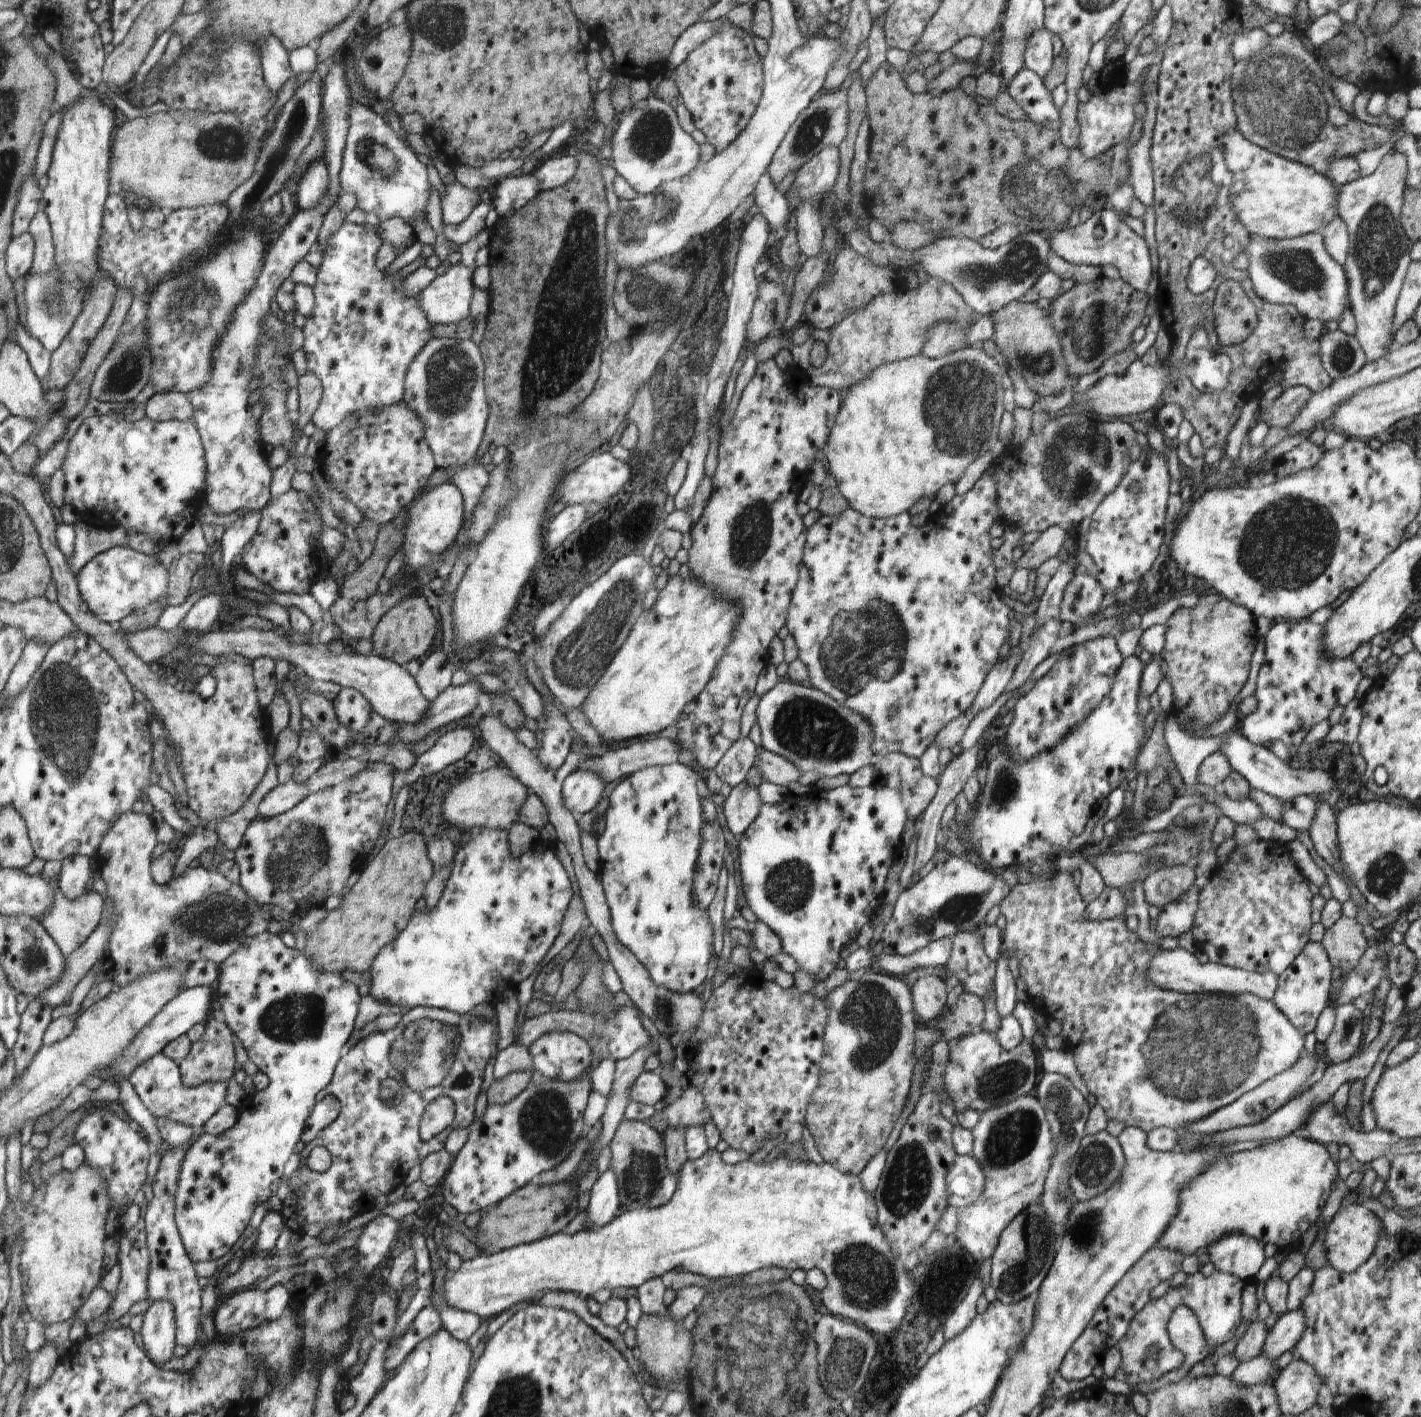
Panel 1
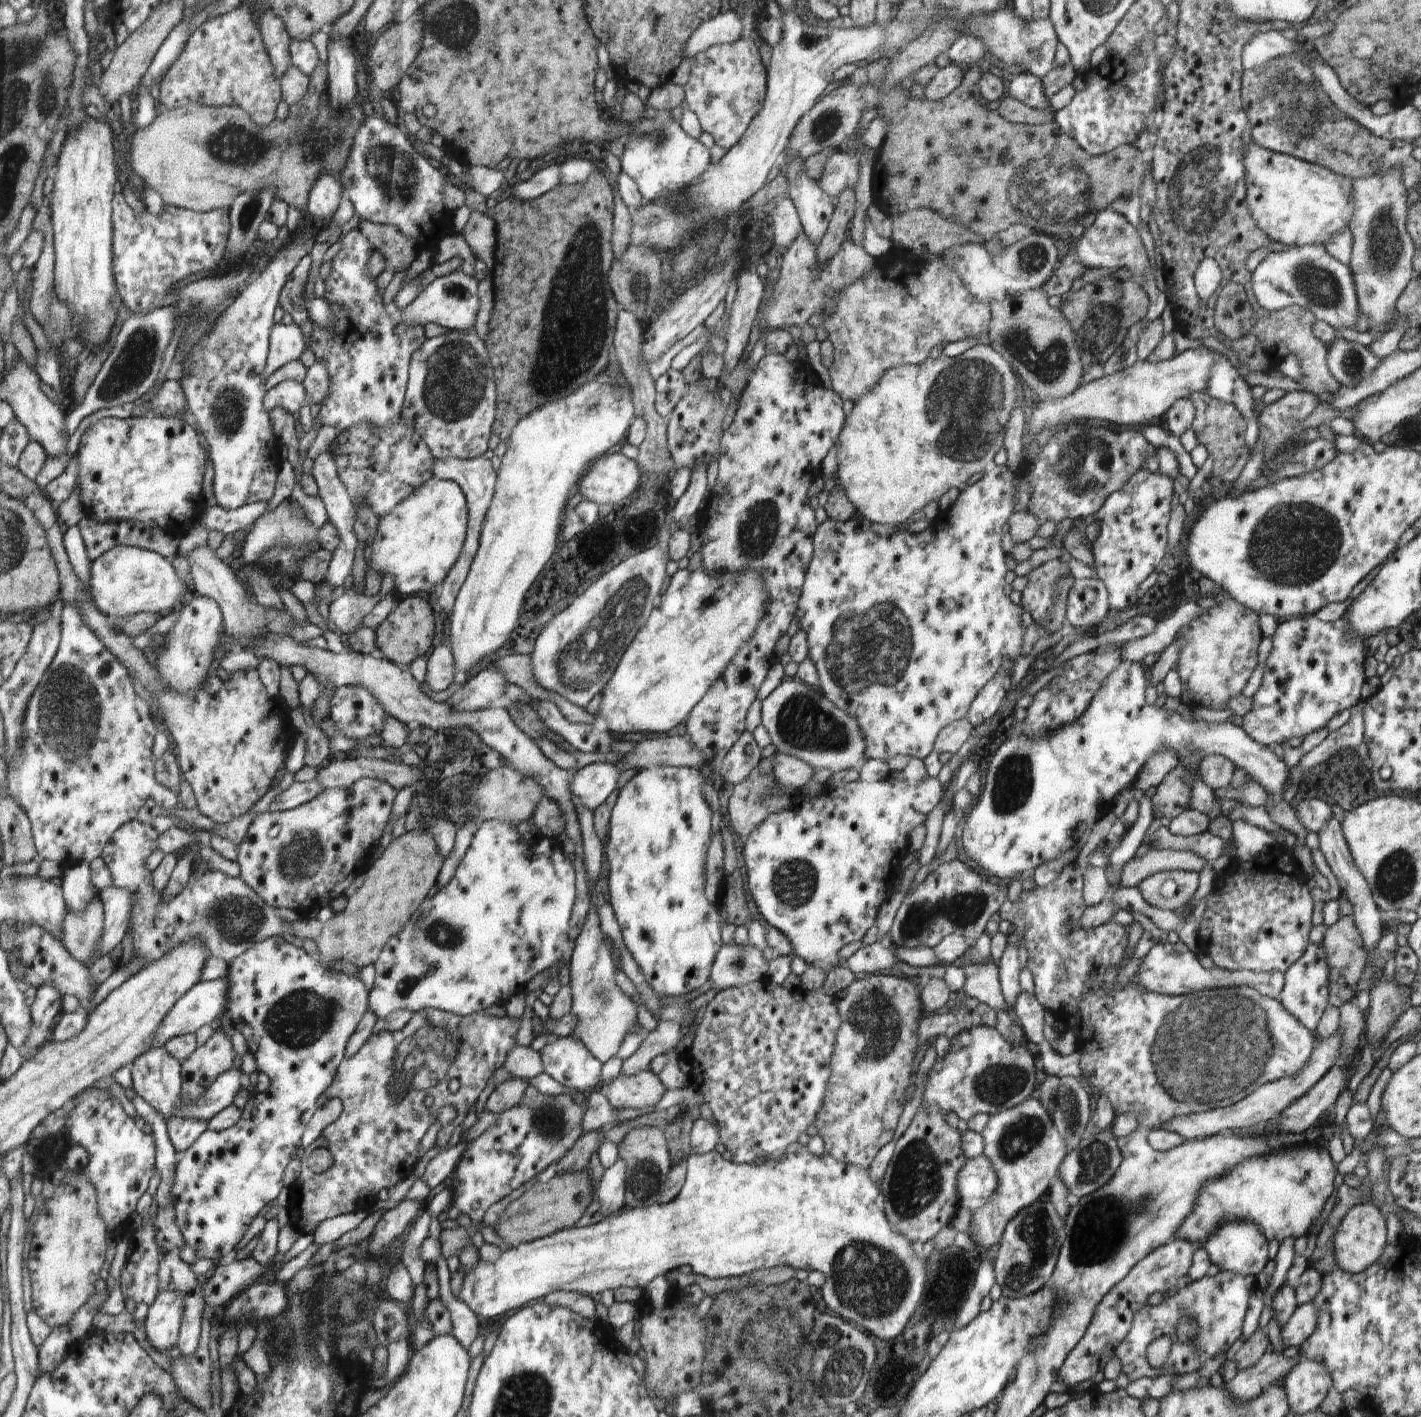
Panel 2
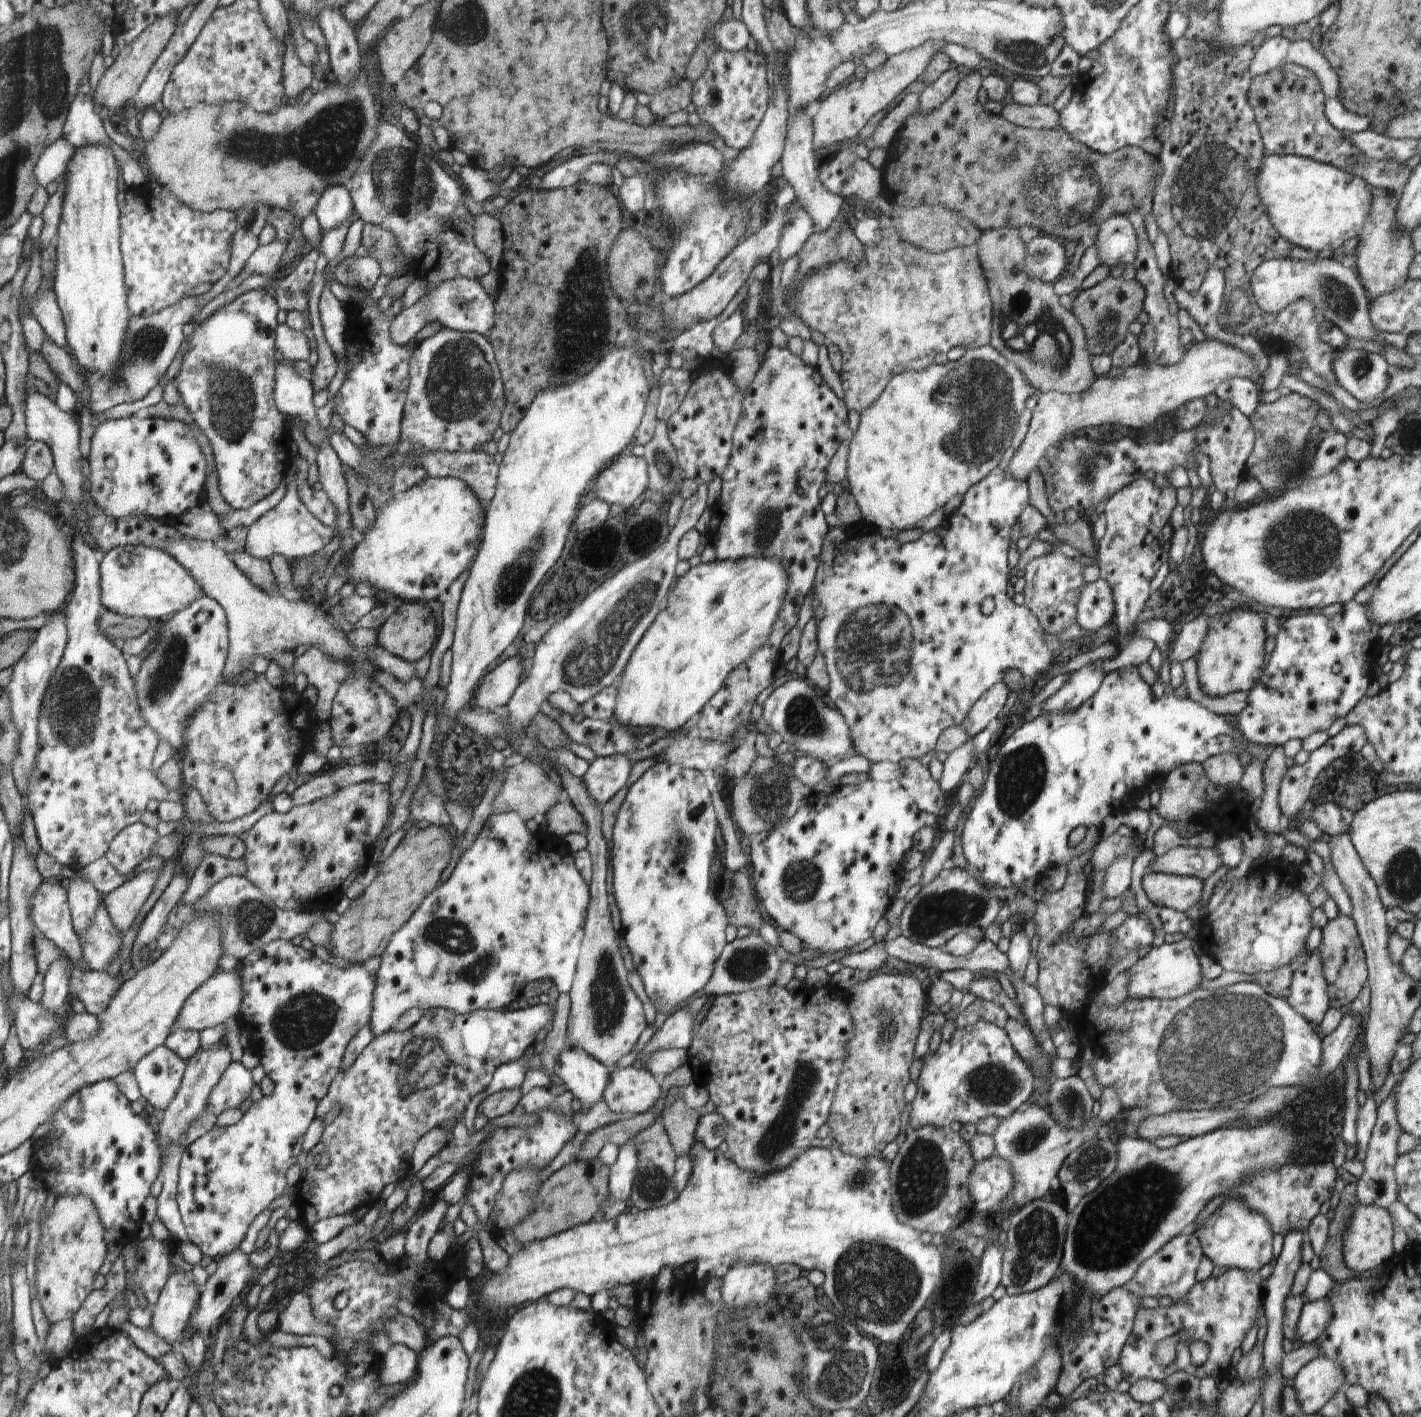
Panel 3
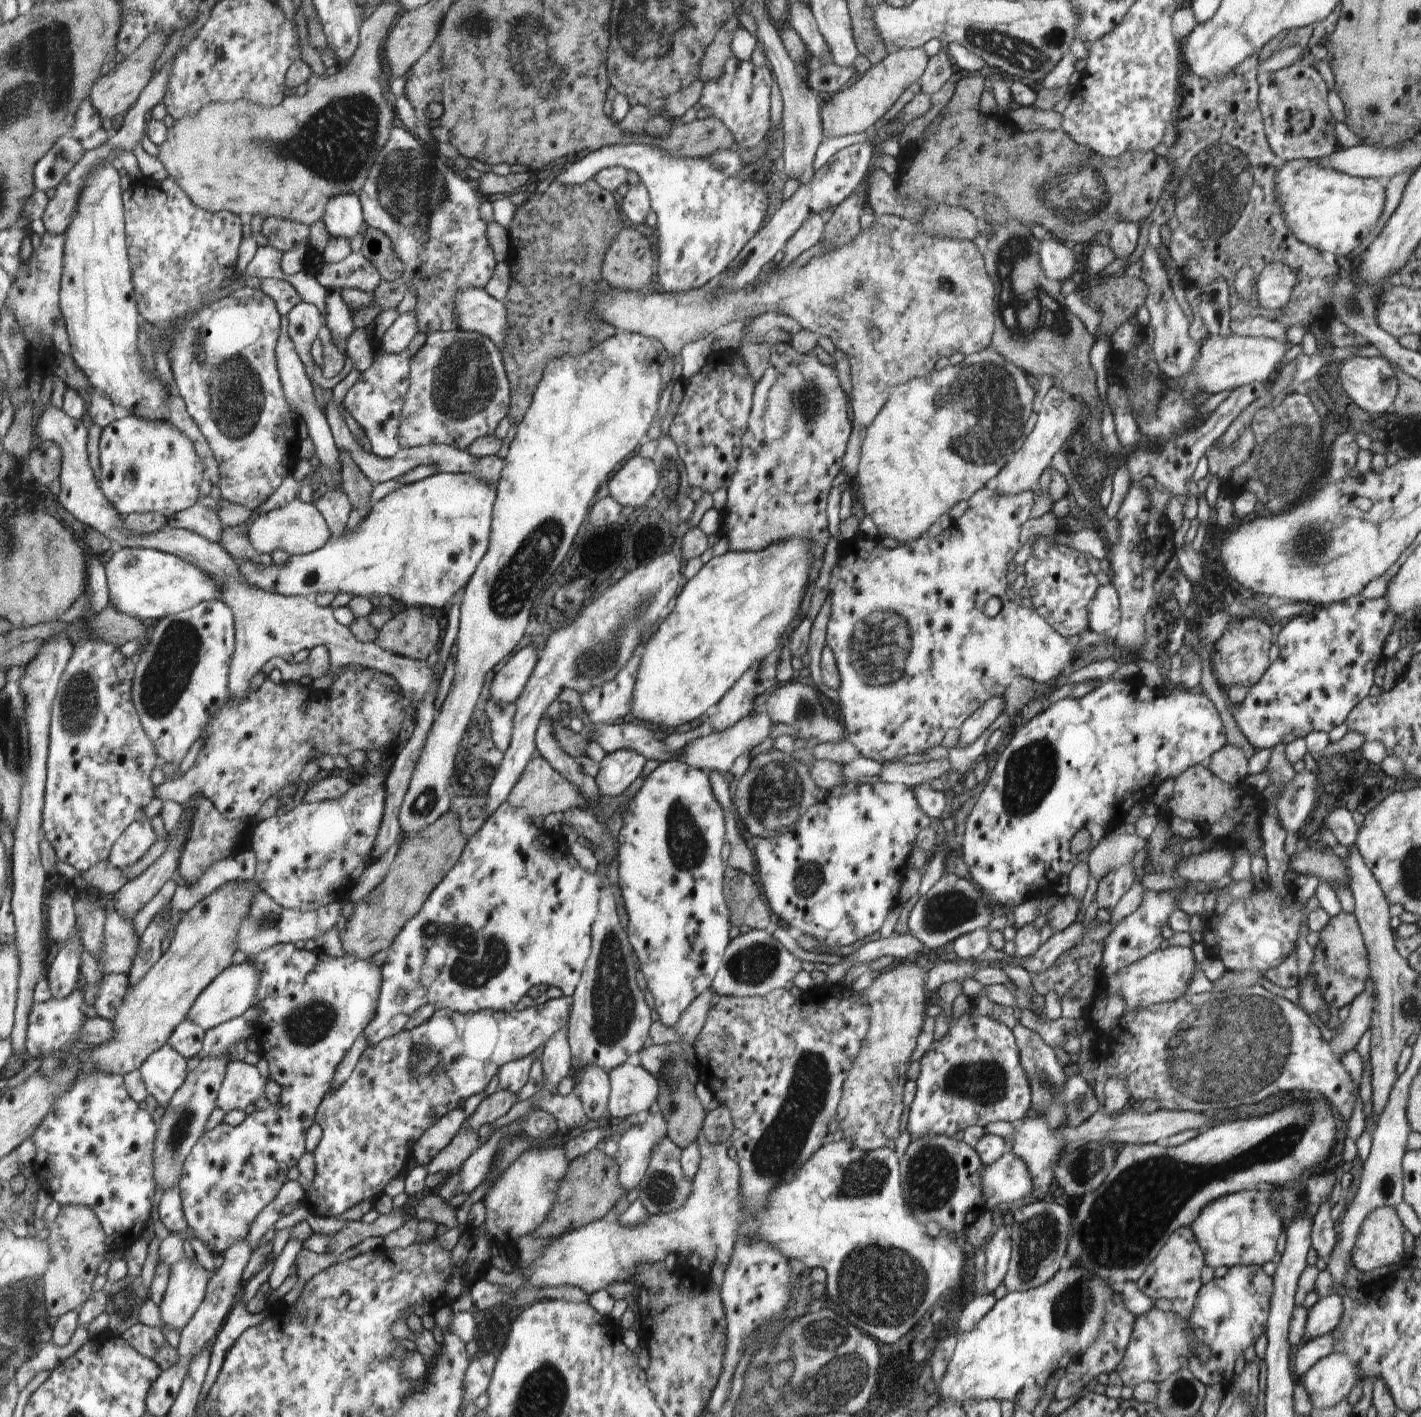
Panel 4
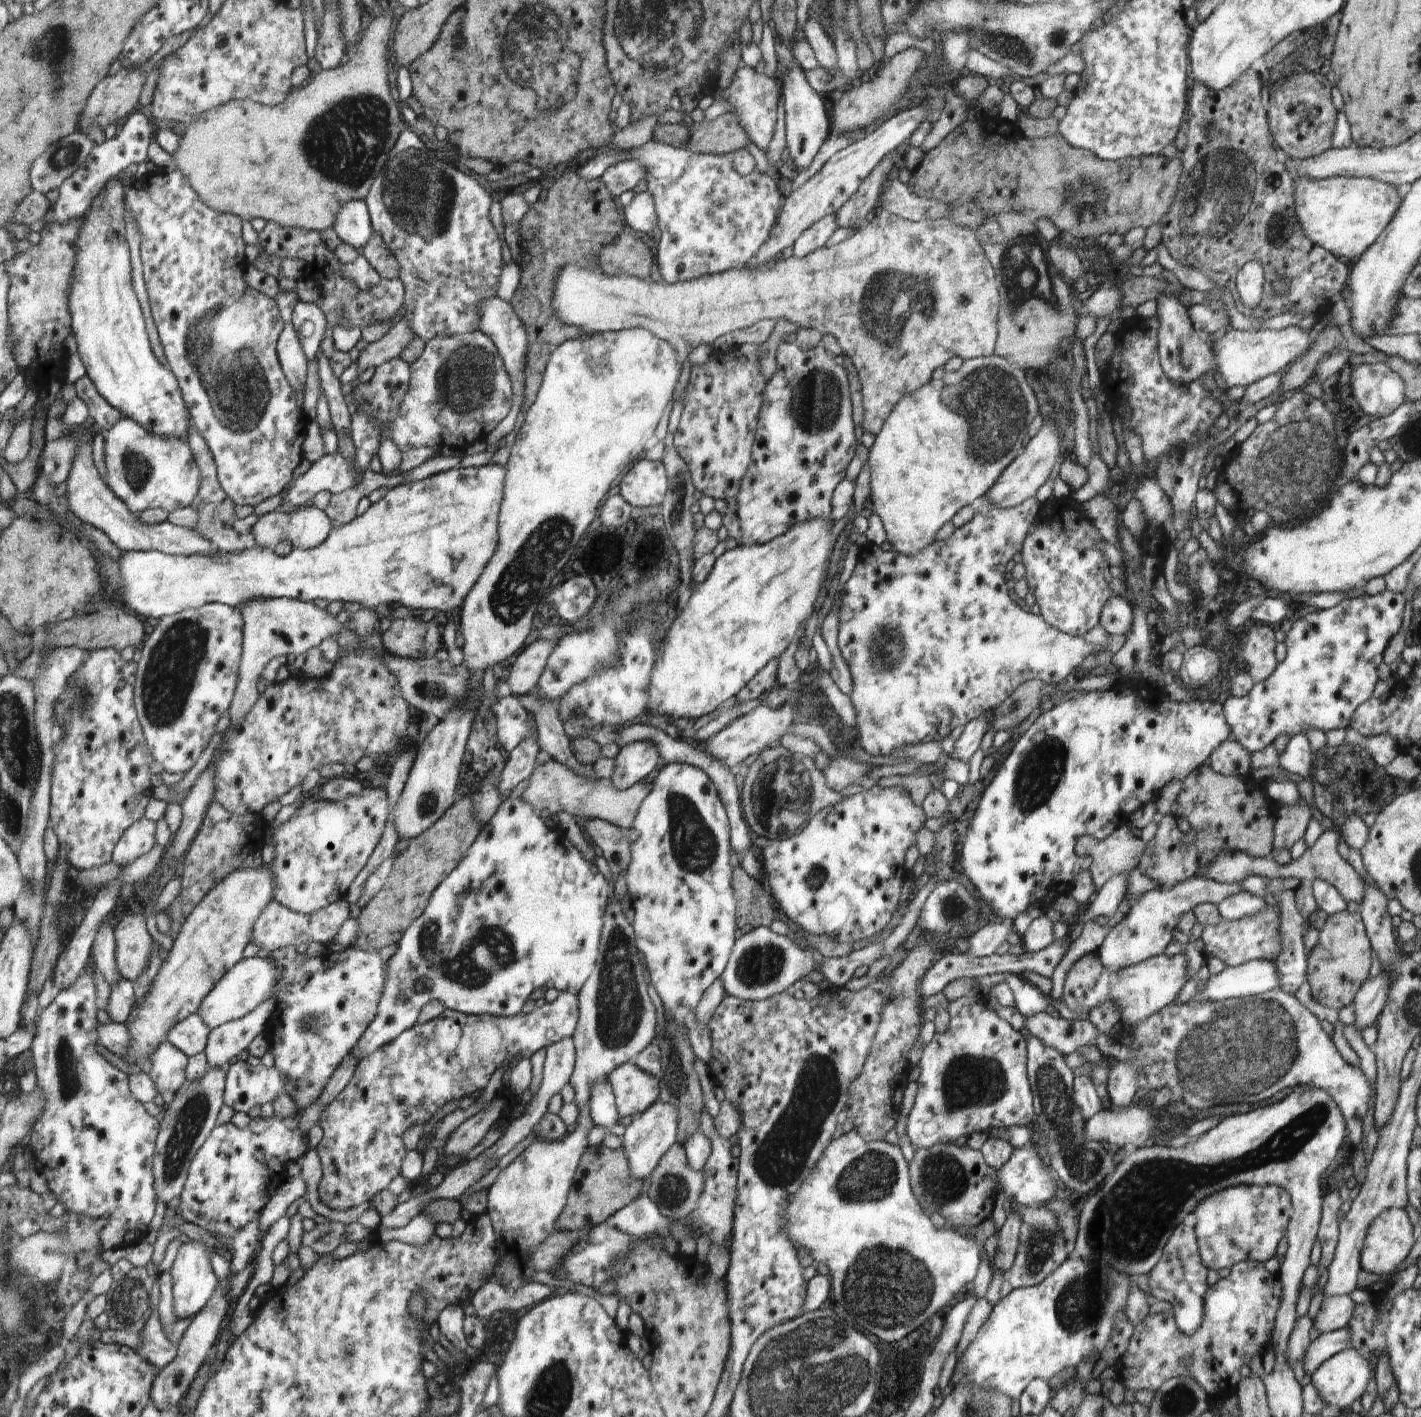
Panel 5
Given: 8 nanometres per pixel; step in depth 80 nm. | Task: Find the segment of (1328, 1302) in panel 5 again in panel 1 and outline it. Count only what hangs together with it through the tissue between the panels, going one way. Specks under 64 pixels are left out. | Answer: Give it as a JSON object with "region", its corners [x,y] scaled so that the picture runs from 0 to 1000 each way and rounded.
{"region":[[[915,923],[905,925],[892,940],[887,956],[898,960],[905,953],[912,950],[918,936],[918,929]]]}

